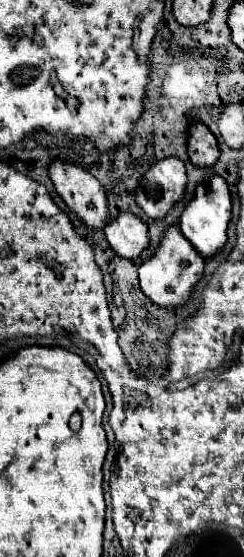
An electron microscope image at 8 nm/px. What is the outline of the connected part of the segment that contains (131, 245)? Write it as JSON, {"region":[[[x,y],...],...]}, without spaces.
{"region":[[[121,212],[117,218],[107,222],[103,232],[121,258],[137,258],[149,244],[147,224],[131,212]]]}

